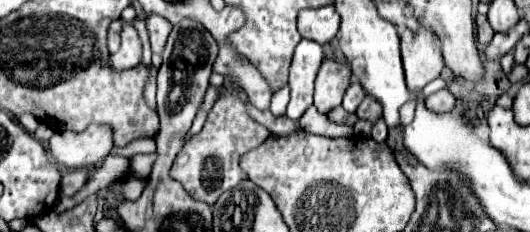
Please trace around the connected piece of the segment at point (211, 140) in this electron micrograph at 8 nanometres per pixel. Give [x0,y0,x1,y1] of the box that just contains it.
[170,77,270,205]

